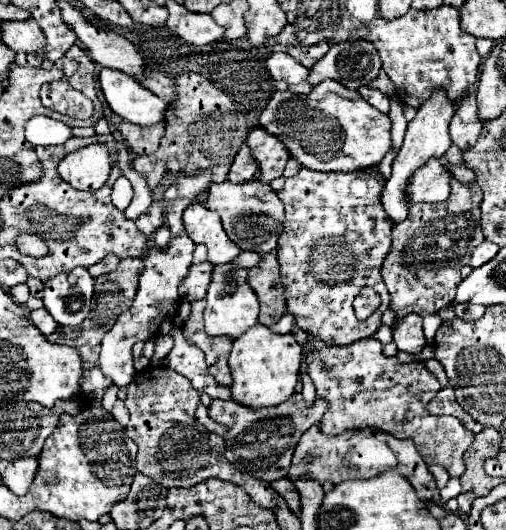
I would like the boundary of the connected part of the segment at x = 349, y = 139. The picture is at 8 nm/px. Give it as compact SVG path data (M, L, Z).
M323 80L309 94L275 92L261 112L259 124L287 144L289 154L309 170L347 172L377 166L393 148L391 118L373 108L357 90L343 88L337 80Z

